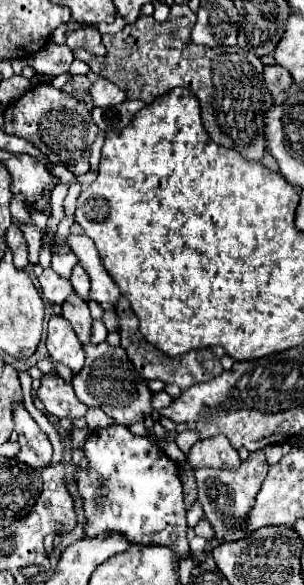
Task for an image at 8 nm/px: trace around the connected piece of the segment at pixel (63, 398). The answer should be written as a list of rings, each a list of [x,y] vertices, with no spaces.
[[[45,373],[40,380],[38,397],[43,402],[47,411],[57,417],[85,417],[89,407],[81,403],[73,391],[73,385],[63,381],[55,373]]]

